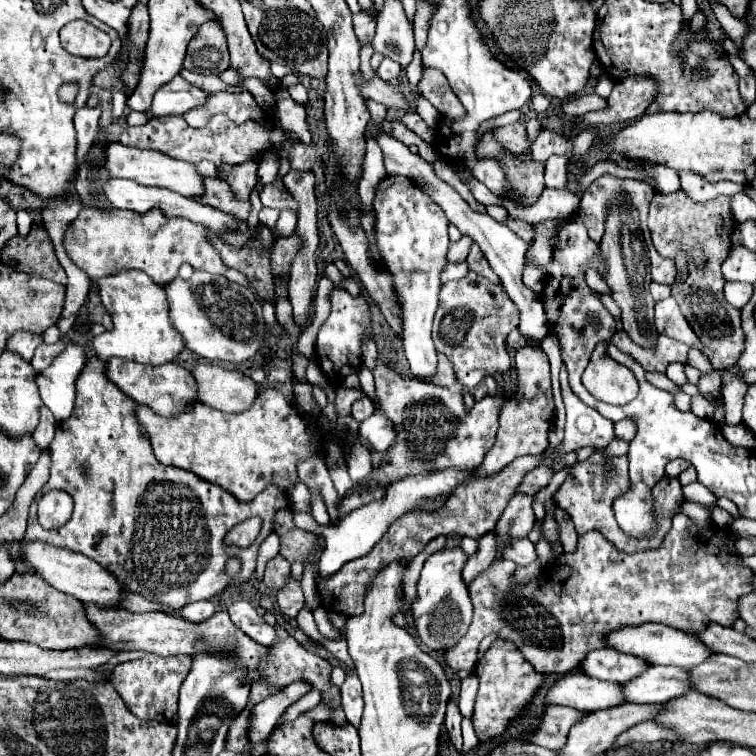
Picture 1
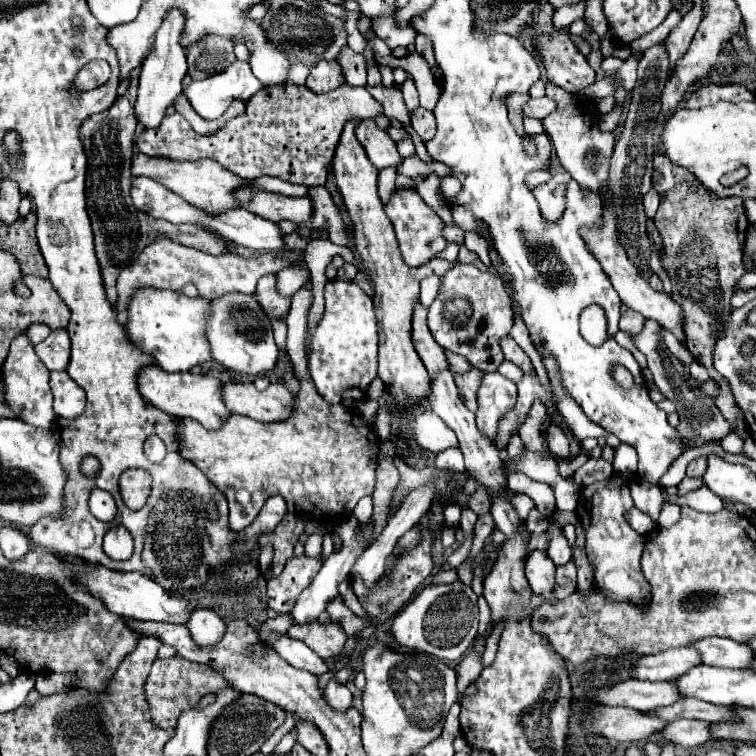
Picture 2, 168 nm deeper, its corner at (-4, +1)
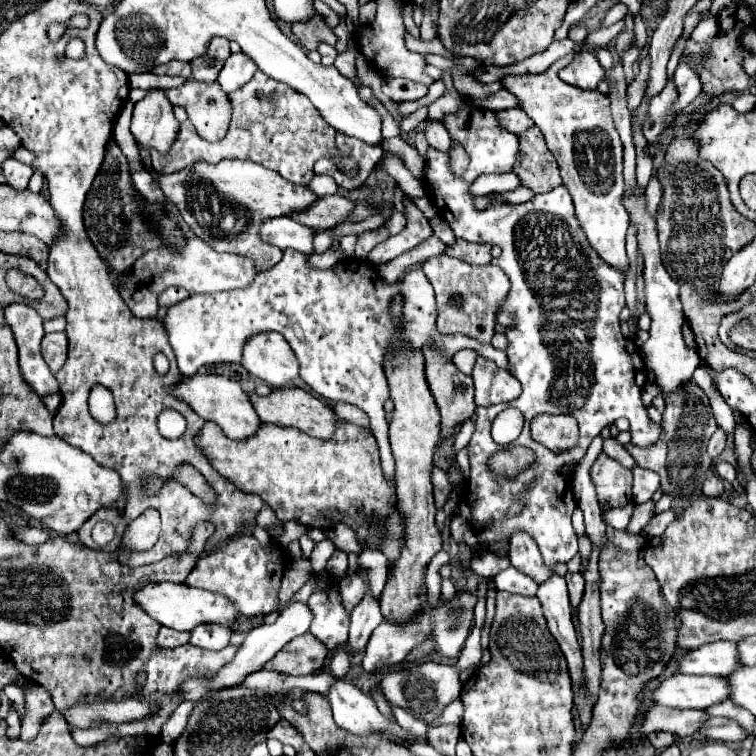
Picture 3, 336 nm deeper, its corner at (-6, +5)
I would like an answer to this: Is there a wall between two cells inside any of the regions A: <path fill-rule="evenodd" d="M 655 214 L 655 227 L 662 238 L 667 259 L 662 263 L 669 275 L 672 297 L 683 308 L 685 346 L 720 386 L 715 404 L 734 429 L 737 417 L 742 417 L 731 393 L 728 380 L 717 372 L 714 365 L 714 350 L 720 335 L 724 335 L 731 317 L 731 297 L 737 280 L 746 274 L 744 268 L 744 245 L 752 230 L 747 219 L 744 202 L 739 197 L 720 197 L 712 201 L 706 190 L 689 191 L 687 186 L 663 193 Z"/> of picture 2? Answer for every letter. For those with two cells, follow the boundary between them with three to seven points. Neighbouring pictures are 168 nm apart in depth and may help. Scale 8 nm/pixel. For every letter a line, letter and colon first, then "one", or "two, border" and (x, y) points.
A: one

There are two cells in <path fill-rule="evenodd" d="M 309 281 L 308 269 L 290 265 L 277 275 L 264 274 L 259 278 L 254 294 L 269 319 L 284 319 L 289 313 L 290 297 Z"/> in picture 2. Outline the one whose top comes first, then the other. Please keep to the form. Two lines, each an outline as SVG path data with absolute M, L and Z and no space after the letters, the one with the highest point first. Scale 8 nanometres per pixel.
M294 265L283 268L276 275L276 289L283 297L293 297L299 289L302 289L310 281L310 273L305 267Z
M264 274L259 278L255 296L269 319L284 319L290 309L290 297L283 297L276 289L276 274Z

